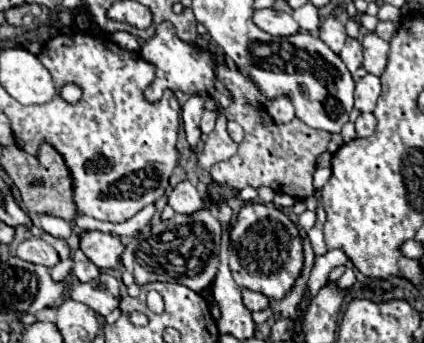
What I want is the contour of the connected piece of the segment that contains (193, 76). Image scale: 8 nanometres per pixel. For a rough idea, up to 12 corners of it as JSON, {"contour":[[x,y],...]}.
{"contour":[[158,24],[142,44],[156,68],[146,98],[172,92],[212,96],[226,58],[182,42]]}

